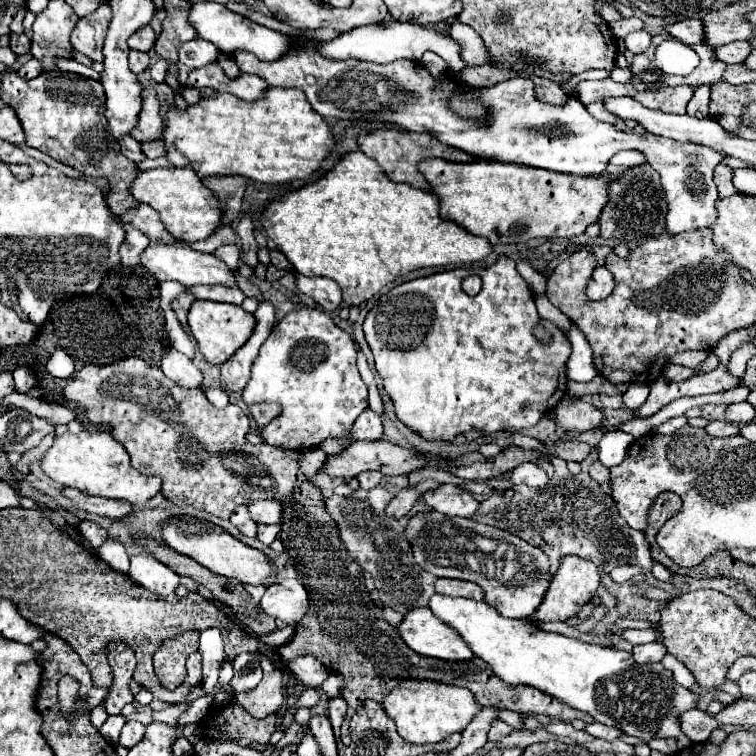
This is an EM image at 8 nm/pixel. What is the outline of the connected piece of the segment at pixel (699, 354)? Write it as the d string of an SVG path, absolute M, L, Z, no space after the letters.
M686 351L686 353L678 353L678 355L670 357L668 363L682 363L686 367L696 369L696 365L700 365L706 359L706 355L708 355L708 351Z

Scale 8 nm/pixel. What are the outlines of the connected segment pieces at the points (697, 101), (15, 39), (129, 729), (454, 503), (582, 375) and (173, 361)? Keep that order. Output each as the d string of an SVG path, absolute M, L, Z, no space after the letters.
M698 87L694 97L690 99L688 107L686 107L686 113L696 117L696 119L708 119L710 113L708 113L708 97L710 97L710 87Z
M12 33L10 35L10 49L16 51L16 55L24 55L30 49L30 39L24 33L20 33L20 35Z
M126 721L120 733L120 745L126 749L132 749L136 743L140 743L144 737L144 725L136 721Z
M442 485L422 495L428 507L450 517L470 517L478 511L478 501L456 485Z
M572 325L568 329L568 339L572 343L572 355L566 363L566 369L568 369L568 379L570 381L592 381L598 371L594 367L594 361L592 361L592 349L584 337L584 333Z
M170 349L168 353L162 355L160 367L168 375L168 379L172 379L174 383L178 383L182 387L194 389L194 387L202 385L202 373L194 367L194 363L186 355L178 353L176 349Z

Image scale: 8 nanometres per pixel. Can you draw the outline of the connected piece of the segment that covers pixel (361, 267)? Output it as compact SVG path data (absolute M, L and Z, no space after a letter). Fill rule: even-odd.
M362 151L342 155L340 165L334 165L322 179L274 199L258 219L266 235L278 245L300 275L322 275L334 279L348 305L368 301L384 285L414 269L448 263L476 263L486 259L492 251L492 245L484 237L474 237L456 223L442 219L436 195L406 183L392 183L384 171L380 171L380 165Z

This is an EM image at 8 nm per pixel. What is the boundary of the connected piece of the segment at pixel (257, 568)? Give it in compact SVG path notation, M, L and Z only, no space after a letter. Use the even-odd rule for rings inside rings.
M176 515L164 521L160 529L162 529L162 539L170 549L194 559L196 563L204 565L216 575L234 577L240 583L250 583L250 585L266 585L268 579L274 575L274 565L262 551L244 545L242 541L234 539L230 533L226 533L222 527L210 521L202 521L190 515Z

